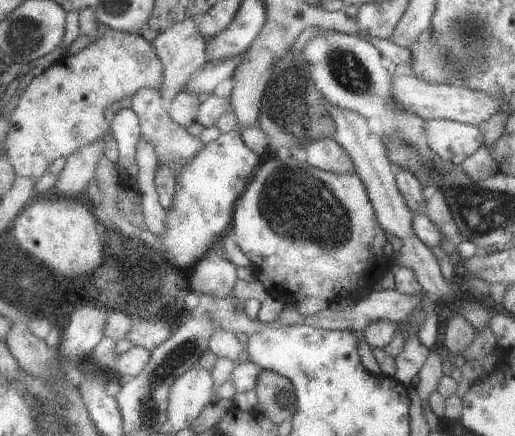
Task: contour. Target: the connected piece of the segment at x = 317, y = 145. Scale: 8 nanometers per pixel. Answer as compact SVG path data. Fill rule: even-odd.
M321 137L305 143L302 148L311 166L334 173L355 172L351 157L333 138Z

